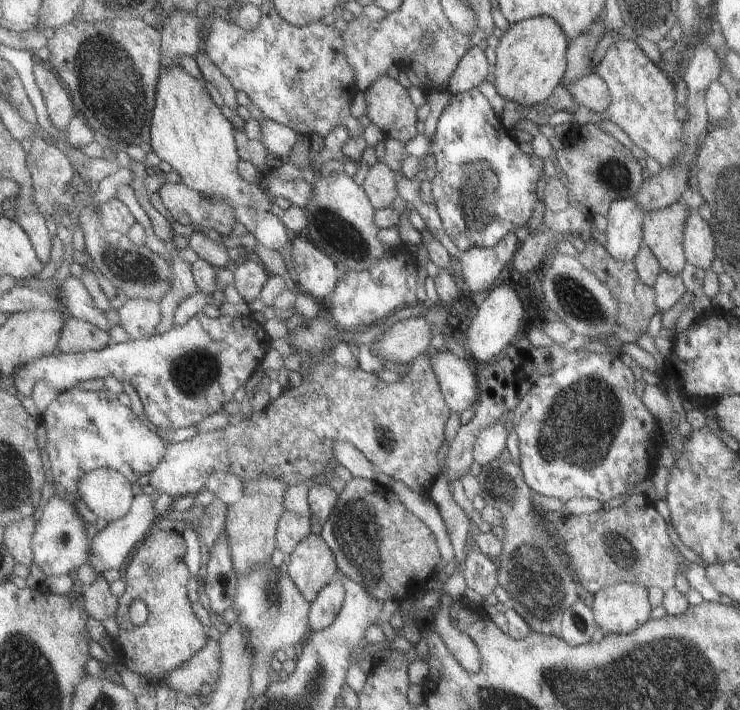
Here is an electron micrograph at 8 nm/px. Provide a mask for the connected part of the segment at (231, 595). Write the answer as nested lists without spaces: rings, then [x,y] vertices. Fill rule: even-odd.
[[[224,532],[216,548],[211,549],[206,586],[212,612],[221,615],[230,608],[234,609],[234,600],[238,594],[238,575],[228,532]]]

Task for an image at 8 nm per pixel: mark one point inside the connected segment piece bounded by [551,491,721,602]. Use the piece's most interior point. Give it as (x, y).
(630, 543)

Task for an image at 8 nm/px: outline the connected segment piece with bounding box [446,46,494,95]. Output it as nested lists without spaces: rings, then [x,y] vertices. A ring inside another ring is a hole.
[[[472,46],[458,64],[456,74],[449,82],[448,90],[452,95],[474,90],[482,80],[492,77],[494,67],[488,64],[485,51],[478,46]]]

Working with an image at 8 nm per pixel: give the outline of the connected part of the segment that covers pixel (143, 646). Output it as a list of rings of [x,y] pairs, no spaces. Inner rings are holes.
[[[156,529],[135,549],[124,569],[127,592],[119,598],[120,636],[114,646],[120,656],[139,657],[141,662],[146,661],[146,668],[144,664],[138,664],[136,668],[142,668],[140,672],[148,678],[156,676],[164,680],[172,671],[190,663],[210,643],[209,628],[198,618],[188,594],[188,584],[193,577],[186,564],[186,552],[188,542],[180,530]],[[142,596],[148,602],[150,618],[144,626],[138,626],[130,620],[130,608]]]

